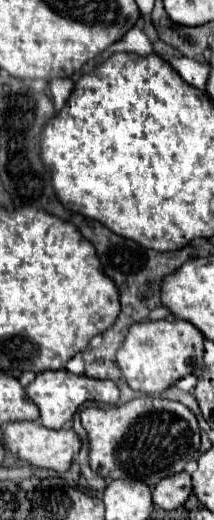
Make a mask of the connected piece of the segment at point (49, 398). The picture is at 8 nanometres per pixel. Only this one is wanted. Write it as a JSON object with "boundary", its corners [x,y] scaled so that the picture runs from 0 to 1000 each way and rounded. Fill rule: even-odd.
{"boundary":[[[215,712],[178,719],[159,735],[121,742],[121,758],[178,781],[196,819],[243,827],[280,827],[346,800],[364,781],[393,777],[402,769],[542,777],[561,765],[561,750],[523,731],[439,731],[411,723],[355,723],[355,719],[327,719],[318,712]]]}

